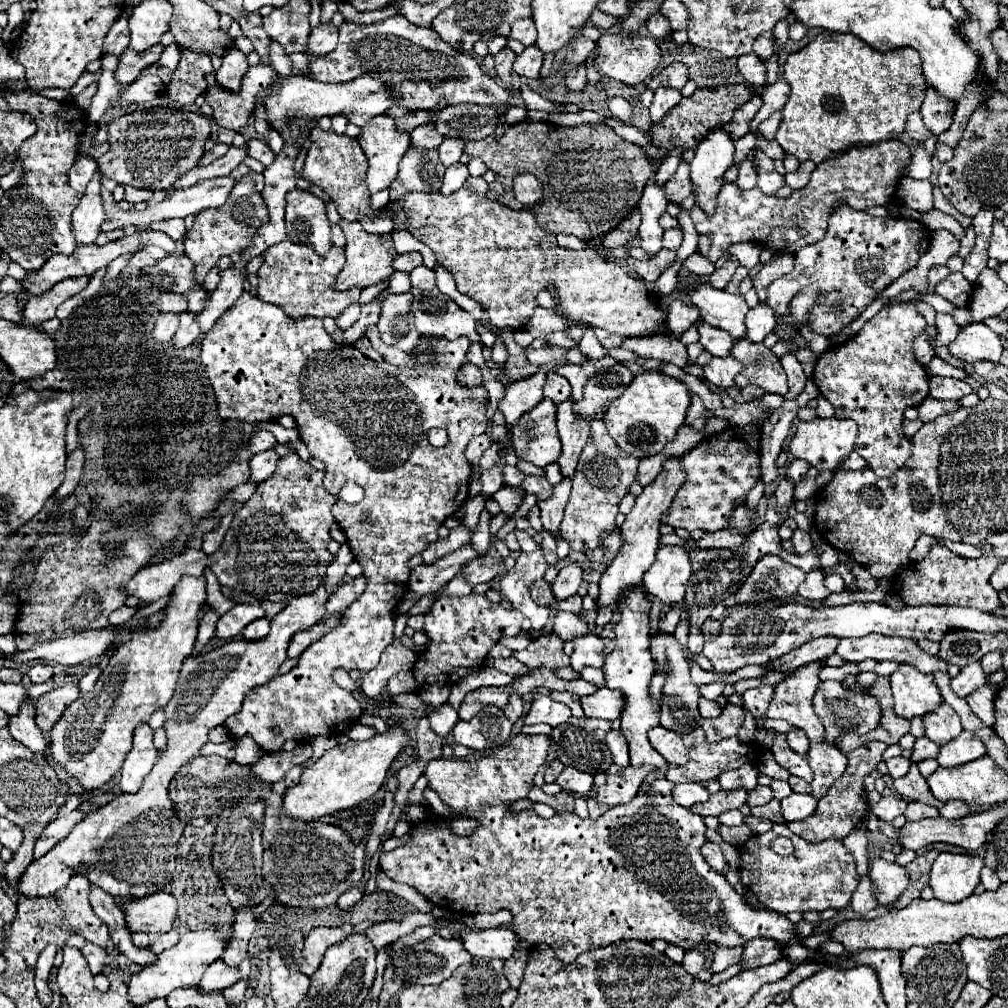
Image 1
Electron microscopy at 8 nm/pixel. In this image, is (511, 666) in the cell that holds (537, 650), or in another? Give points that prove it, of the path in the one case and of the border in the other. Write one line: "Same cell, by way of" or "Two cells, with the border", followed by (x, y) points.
Two cells, with the border (513, 657), (518, 659), (518, 661), (520, 661), (522, 665), (525, 665), (529, 670)

